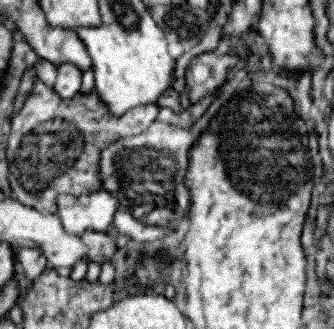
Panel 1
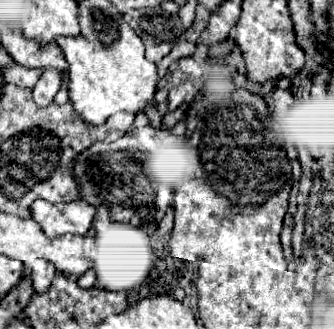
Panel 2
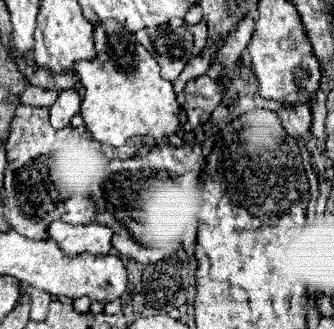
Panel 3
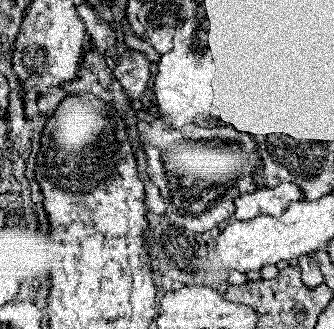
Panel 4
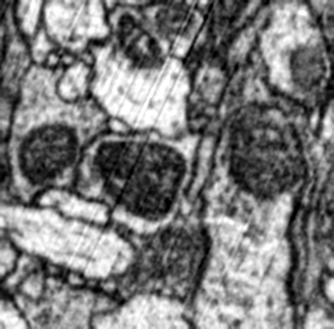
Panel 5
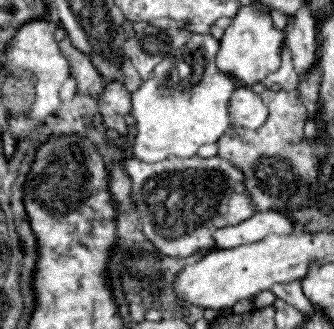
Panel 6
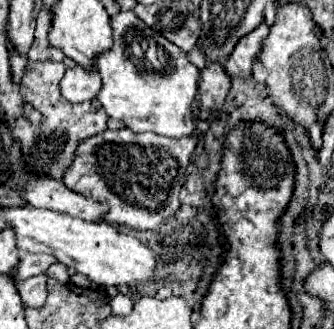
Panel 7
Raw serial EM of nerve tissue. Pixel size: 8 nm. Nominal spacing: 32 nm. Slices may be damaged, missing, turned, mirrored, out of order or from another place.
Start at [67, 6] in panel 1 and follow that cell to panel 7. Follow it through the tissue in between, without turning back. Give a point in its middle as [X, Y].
[82, 30]

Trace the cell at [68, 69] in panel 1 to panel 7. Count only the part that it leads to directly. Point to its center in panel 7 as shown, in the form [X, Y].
[80, 85]

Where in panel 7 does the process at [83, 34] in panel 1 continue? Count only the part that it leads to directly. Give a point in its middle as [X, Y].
[149, 84]

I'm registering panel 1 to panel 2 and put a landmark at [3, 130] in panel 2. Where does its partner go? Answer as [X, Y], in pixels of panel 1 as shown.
[24, 122]

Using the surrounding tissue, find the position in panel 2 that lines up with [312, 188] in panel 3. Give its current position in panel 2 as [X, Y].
[292, 176]

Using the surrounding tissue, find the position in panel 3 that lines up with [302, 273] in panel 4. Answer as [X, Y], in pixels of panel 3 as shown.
[48, 310]

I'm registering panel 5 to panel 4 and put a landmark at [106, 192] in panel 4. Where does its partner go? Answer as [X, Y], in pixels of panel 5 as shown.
[237, 197]

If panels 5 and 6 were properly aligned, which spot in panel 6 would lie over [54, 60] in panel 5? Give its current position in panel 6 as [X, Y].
[272, 87]

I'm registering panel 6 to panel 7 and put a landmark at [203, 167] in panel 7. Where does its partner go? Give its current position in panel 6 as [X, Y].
[120, 190]

